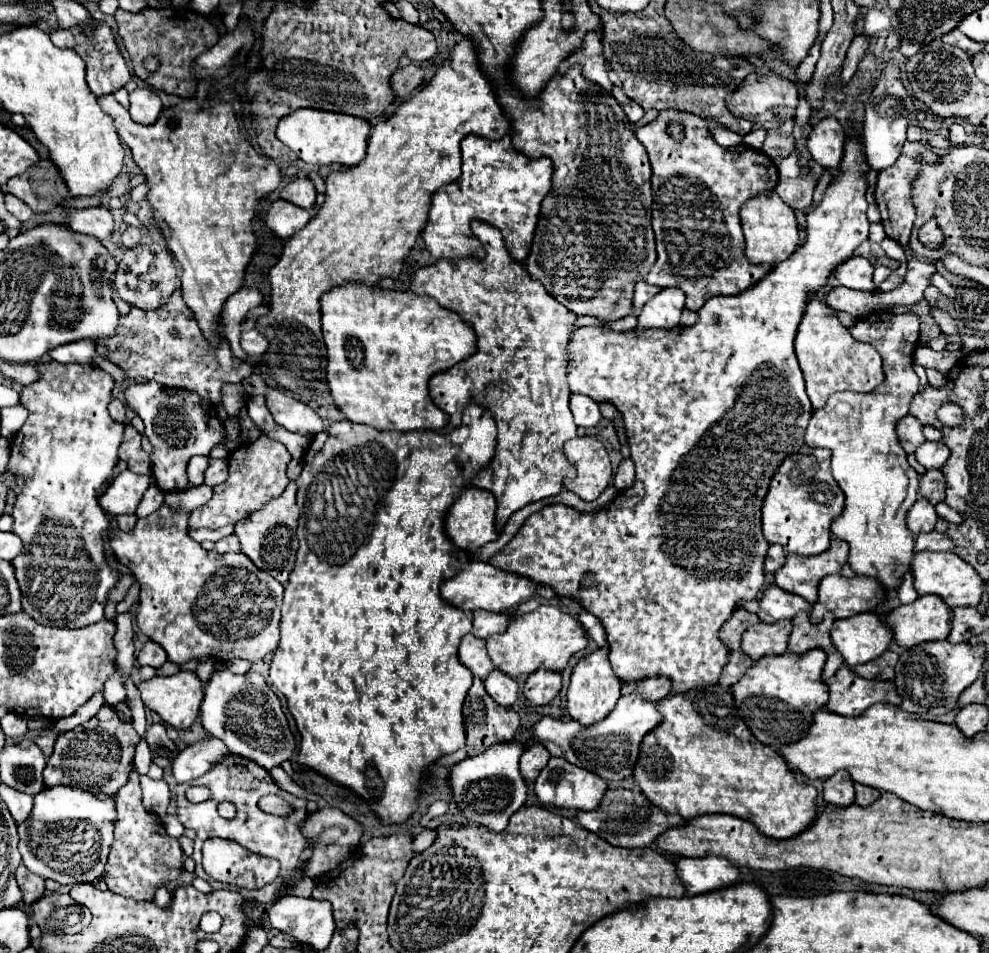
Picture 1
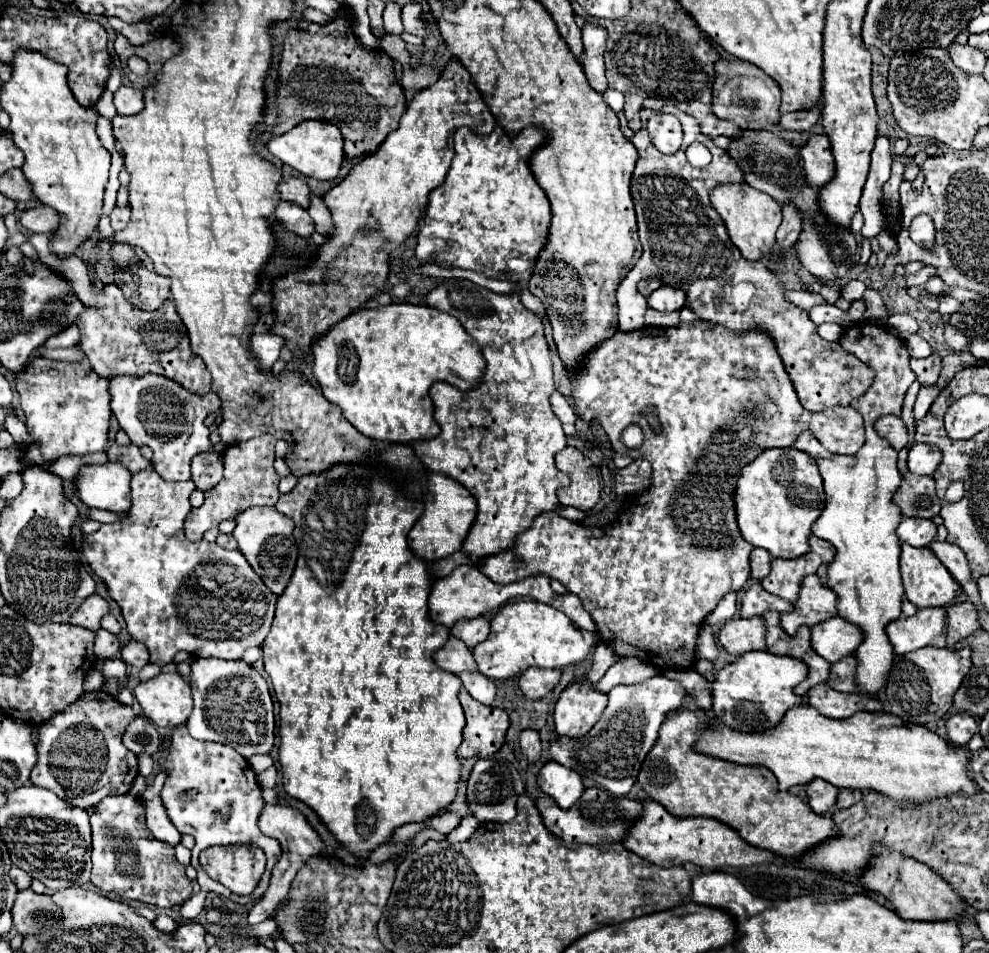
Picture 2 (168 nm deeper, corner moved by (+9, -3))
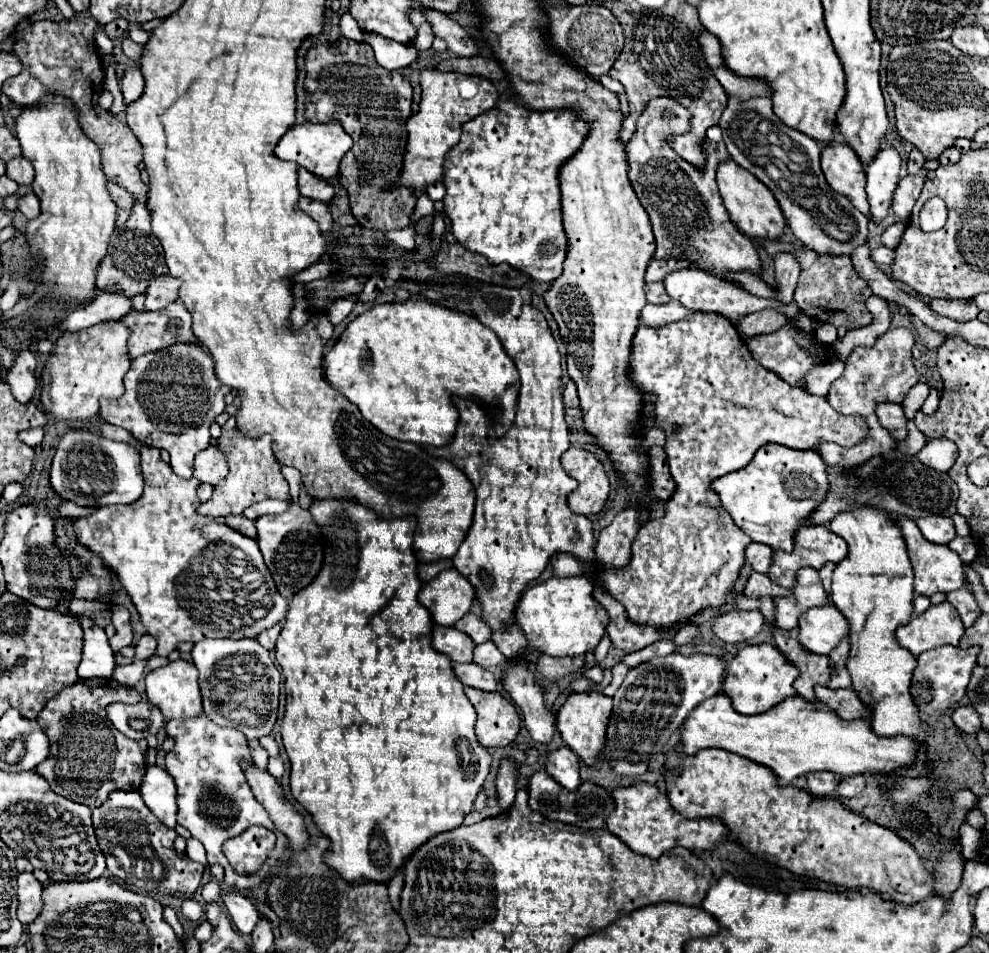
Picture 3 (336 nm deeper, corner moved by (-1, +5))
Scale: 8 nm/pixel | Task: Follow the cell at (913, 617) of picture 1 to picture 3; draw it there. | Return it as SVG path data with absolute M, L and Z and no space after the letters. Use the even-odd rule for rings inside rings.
M948 601L940 605L930 605L928 611L924 611L922 615L914 615L910 623L896 629L898 643L914 655L936 649L944 643L958 645L962 635L964 627L960 615Z

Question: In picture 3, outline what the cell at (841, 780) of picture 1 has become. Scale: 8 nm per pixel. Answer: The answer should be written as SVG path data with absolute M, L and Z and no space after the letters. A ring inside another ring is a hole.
M810 773L808 777L808 789L814 797L828 797L836 791L842 777L836 777L834 773Z

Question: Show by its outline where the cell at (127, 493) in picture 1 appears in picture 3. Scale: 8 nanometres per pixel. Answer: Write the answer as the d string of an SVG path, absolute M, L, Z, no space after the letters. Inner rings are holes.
M68 431L58 441L50 469L50 483L60 497L84 507L134 503L142 495L140 455L124 443L108 441L88 431Z

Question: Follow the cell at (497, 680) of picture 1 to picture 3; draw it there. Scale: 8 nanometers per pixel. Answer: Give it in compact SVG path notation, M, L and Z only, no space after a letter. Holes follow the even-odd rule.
M476 663L454 665L454 673L468 687L476 687L482 691L496 691L496 687L498 687L496 675L492 671L480 667L480 665L476 665Z

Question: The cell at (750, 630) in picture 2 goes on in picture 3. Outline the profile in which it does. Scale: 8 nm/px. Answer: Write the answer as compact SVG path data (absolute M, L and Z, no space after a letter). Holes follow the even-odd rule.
M732 609L722 613L714 623L714 633L726 643L746 643L756 637L764 627L764 617L760 611L740 611Z

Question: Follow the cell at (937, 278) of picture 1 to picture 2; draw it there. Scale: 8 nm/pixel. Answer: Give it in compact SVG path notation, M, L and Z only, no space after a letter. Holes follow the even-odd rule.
M944 297L944 299L940 299L940 307L938 307L938 313L940 315L952 315L952 313L956 313L956 311L960 311L962 309L962 303L960 301L956 301L956 299L952 299L952 297Z

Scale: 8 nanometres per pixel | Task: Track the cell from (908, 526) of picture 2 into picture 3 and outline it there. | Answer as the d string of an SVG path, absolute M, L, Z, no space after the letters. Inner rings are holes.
M924 517L916 519L916 525L922 531L922 535L932 543L946 545L956 537L954 523L950 517Z

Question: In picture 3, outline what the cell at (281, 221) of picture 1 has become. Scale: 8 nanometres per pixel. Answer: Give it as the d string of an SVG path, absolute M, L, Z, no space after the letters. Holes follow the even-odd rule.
M300 197L298 205L300 205L300 209L302 209L304 213L308 213L308 215L318 223L320 231L324 231L324 233L330 231L330 227L332 227L332 217L330 217L330 209L328 209L326 203L310 201L310 199L306 199L306 197Z

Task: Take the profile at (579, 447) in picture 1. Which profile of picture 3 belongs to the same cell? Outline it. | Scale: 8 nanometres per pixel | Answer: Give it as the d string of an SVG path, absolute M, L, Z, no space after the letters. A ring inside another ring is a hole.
M570 447L562 455L562 465L566 473L578 481L578 489L568 497L568 507L586 517L600 513L608 499L610 483L596 455L586 449Z

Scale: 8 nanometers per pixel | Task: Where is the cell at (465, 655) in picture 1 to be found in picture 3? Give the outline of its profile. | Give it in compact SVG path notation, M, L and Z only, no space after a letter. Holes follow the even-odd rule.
M434 625L432 647L440 653L446 653L452 659L452 663L470 663L476 645L466 633L458 631L456 627Z

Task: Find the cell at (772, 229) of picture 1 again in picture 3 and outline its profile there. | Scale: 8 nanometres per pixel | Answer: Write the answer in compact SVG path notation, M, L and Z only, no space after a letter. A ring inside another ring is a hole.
M730 159L730 161L724 161L718 167L716 181L718 181L720 197L724 201L724 207L730 213L732 223L746 237L750 237L750 239L768 239L768 241L780 239L780 235L784 233L784 227L786 227L784 213L780 211L780 205L778 205L776 197L772 197L772 191L768 187L764 187L764 183L758 177L754 177L746 169L740 169L740 165L736 165Z

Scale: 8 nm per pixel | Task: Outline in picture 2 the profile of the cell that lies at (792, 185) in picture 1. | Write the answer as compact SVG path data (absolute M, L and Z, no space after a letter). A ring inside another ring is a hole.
M788 203L786 207L782 207L782 225L776 233L776 243L778 247L782 249L780 253L784 255L786 249L790 249L796 241L798 241L798 235L800 235L800 213L798 209L794 207L794 203Z

